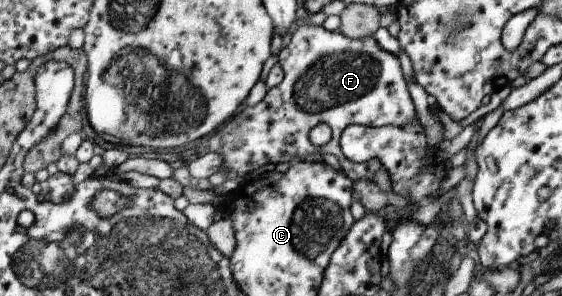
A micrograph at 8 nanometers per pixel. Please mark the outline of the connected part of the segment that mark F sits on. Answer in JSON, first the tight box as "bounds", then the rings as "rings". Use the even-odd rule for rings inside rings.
{"bounds":[207,21,415,183],"rings":[[[301,21],[298,30],[293,34],[291,42],[280,50],[279,61],[284,70],[280,84],[268,89],[265,98],[255,106],[244,105],[241,110],[215,133],[207,146],[211,152],[223,156],[223,168],[226,179],[237,176],[256,175],[271,169],[279,162],[301,162],[305,156],[313,154],[333,154],[340,162],[343,173],[355,183],[357,180],[373,180],[377,170],[381,170],[381,161],[371,158],[362,163],[352,163],[347,159],[339,146],[341,132],[351,124],[365,127],[405,126],[415,120],[415,105],[409,95],[407,83],[401,72],[398,56],[382,48],[373,36],[365,36],[355,40],[341,34],[341,31],[328,31],[323,25],[313,26]],[[323,122],[332,130],[331,140],[316,147],[309,140],[309,132]]]}

